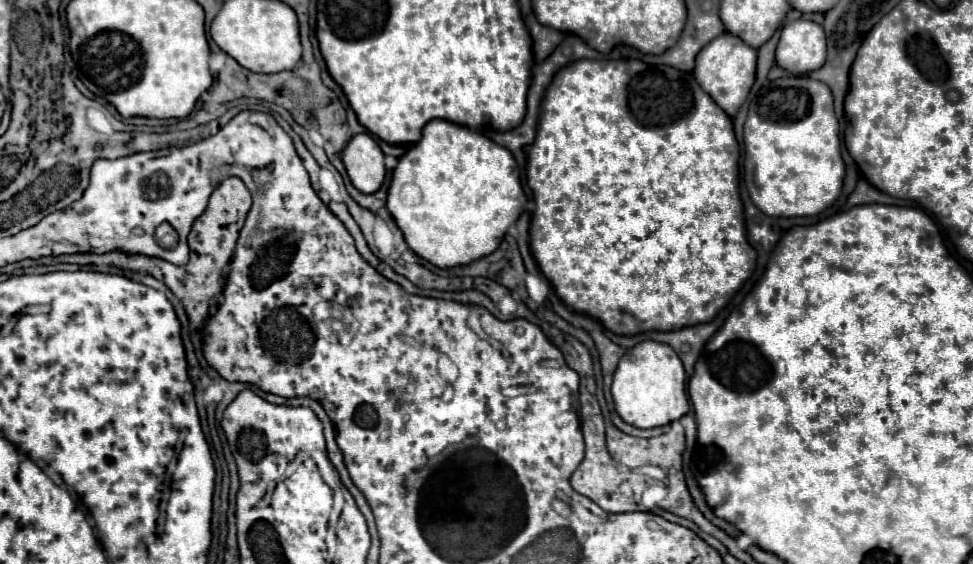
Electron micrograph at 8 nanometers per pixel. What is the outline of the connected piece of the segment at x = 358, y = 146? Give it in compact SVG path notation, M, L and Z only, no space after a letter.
M369 133L355 135L343 149L343 165L355 189L375 193L385 179L385 155Z

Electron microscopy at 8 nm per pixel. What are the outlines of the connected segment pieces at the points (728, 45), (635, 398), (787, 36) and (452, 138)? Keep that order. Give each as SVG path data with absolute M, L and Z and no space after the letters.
M723 33L719 37L715 37L711 43L707 43L697 53L693 77L695 77L695 81L699 81L701 89L705 93L709 93L711 99L729 117L733 117L739 111L739 107L743 105L743 101L747 99L747 93L755 81L755 61L757 61L757 51L753 47L745 45L743 41L739 41L739 37L735 37L731 33Z
M641 341L635 347L627 349L619 359L617 371L613 375L611 393L621 419L639 429L669 425L689 411L683 363L677 353L665 343Z
M797 19L781 29L775 61L793 75L805 75L825 63L825 51L823 27L813 21Z
M433 119L423 127L421 139L399 157L387 191L387 209L401 229L405 243L421 259L441 269L469 265L485 255L491 255L503 241L509 225L513 225L521 215L525 201L519 169L511 151L471 127L445 119Z

